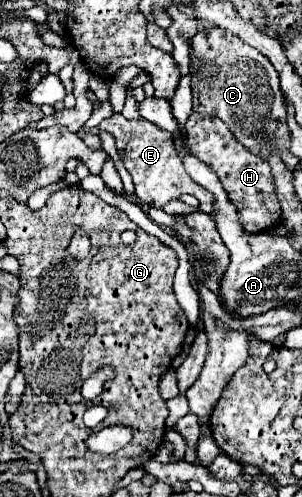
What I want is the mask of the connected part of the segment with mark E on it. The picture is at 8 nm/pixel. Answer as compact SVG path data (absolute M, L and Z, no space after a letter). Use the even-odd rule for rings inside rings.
M113 114L111 118L103 120L99 124L101 130L107 130L115 136L117 140L117 150L119 156L125 162L127 172L133 176L133 184L135 184L135 194L141 202L163 208L169 200L179 198L181 194L191 194L199 200L199 210L211 214L213 212L213 194L209 194L205 188L201 188L199 184L195 184L189 174L185 172L173 138L167 130L161 130L159 126L147 122L147 120L127 120L121 114Z

